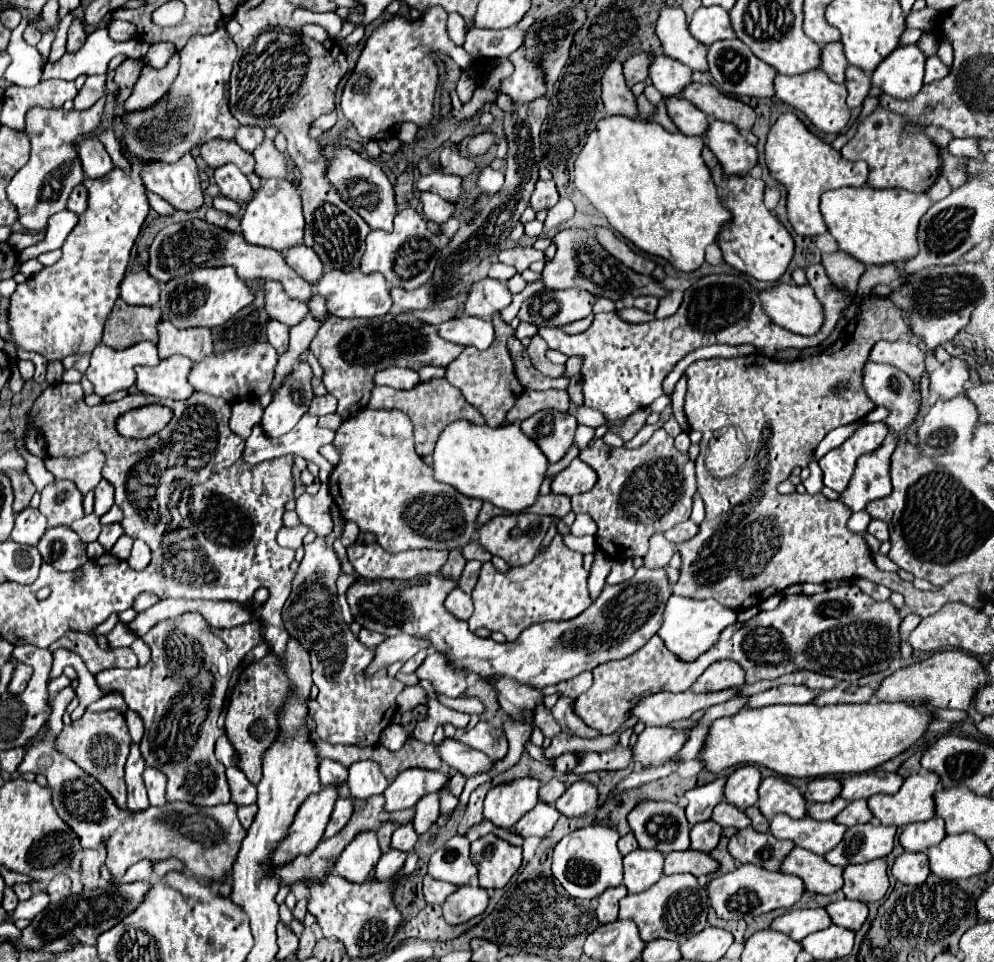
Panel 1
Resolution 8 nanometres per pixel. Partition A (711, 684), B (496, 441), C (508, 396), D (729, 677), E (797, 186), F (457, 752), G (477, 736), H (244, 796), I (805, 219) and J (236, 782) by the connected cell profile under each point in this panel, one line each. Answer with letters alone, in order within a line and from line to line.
A D
B
C
E I
F
G
H J

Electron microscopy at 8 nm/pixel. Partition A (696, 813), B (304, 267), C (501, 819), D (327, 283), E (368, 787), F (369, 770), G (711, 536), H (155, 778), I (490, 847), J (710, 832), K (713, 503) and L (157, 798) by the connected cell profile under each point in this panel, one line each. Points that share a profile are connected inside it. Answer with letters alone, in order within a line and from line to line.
A
B
C
D
E F
G K
H L
I
J

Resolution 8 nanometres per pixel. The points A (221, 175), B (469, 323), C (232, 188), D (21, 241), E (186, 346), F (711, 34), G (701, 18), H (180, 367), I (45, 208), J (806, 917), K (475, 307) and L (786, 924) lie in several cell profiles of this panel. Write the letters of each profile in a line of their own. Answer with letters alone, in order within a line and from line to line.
A C
B
D
E
F G
H
I
J L
K

